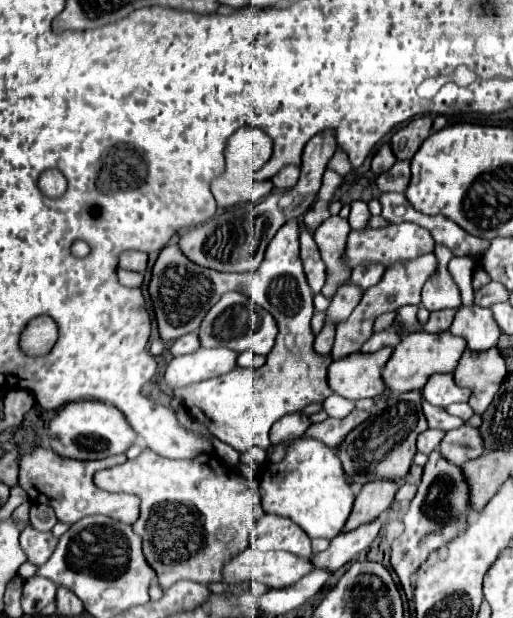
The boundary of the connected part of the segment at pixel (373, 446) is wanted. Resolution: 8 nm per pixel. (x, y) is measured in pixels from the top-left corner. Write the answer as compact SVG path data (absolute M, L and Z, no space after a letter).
M418 390L406 394L390 394L384 400L382 408L366 422L350 430L350 434L346 434L346 438L342 440L342 446L334 450L334 454L342 462L344 474L348 474L350 488L358 492L360 486L372 480L404 480L416 454L416 438L426 428L428 424L422 414L422 394Z

